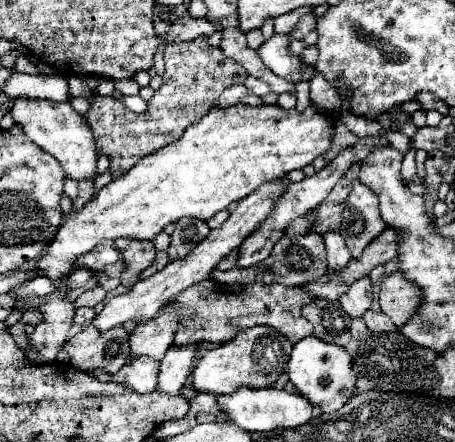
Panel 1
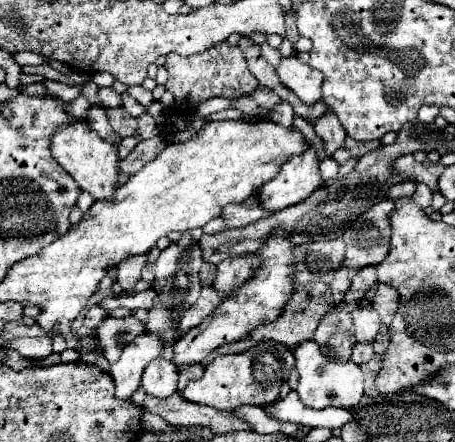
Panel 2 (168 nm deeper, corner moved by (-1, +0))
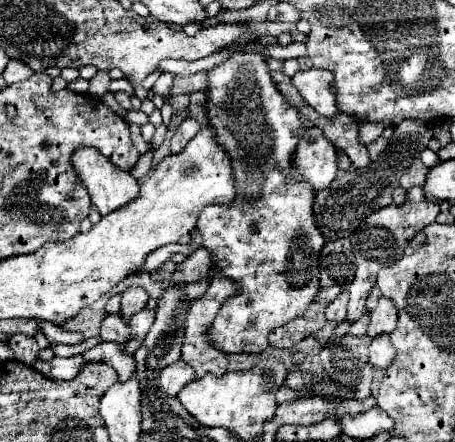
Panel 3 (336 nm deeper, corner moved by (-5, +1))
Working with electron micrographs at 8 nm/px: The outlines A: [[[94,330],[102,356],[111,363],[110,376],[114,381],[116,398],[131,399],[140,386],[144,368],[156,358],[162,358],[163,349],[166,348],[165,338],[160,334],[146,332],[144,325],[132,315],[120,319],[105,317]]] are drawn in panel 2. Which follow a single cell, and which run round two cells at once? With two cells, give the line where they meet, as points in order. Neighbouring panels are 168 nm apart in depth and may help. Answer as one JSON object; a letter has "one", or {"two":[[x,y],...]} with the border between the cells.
{"A":{"two":[[144,331],[139,333],[122,350],[118,359],[111,365]]}}

